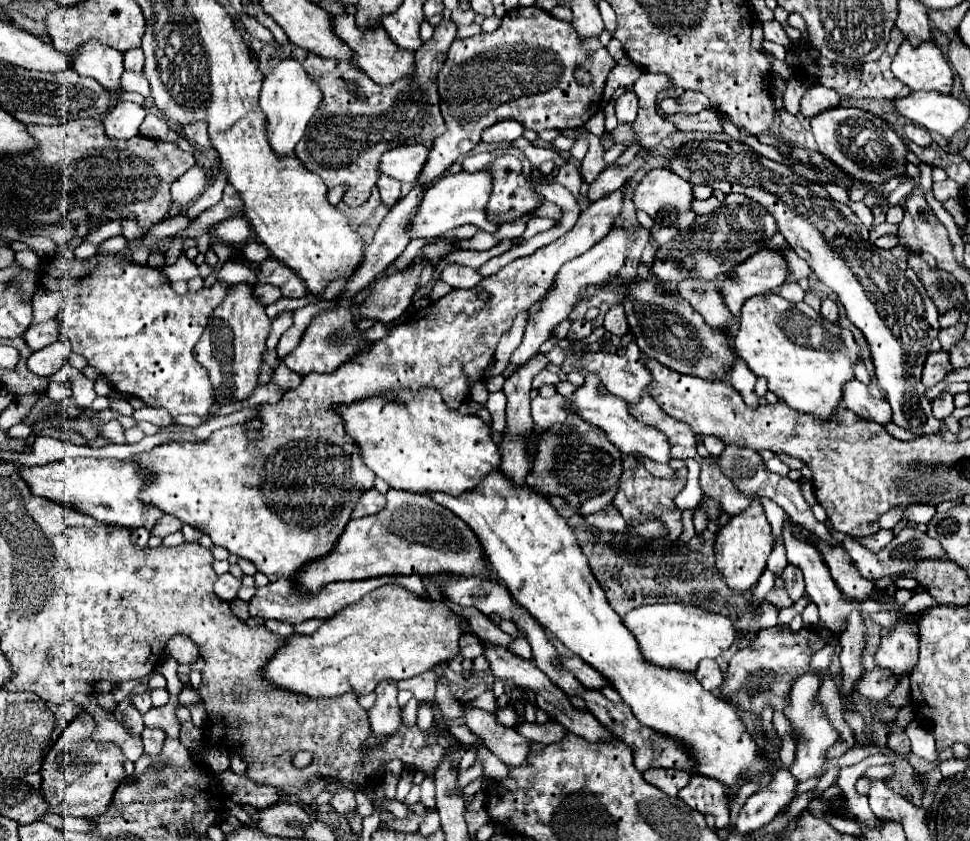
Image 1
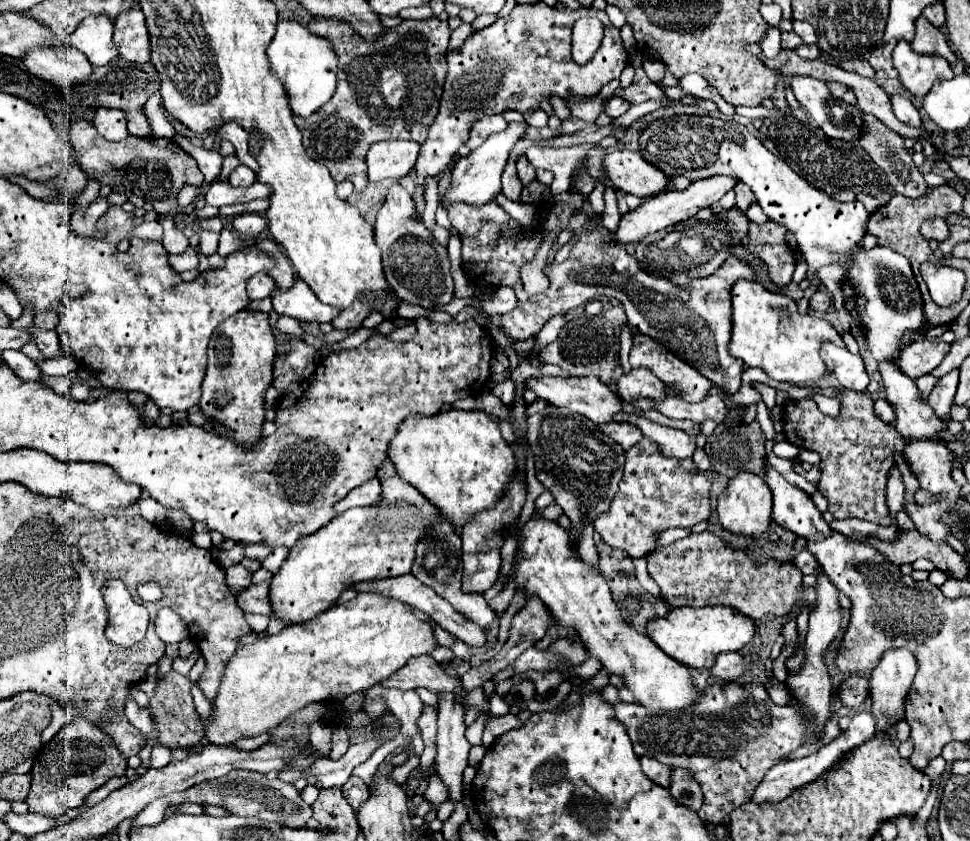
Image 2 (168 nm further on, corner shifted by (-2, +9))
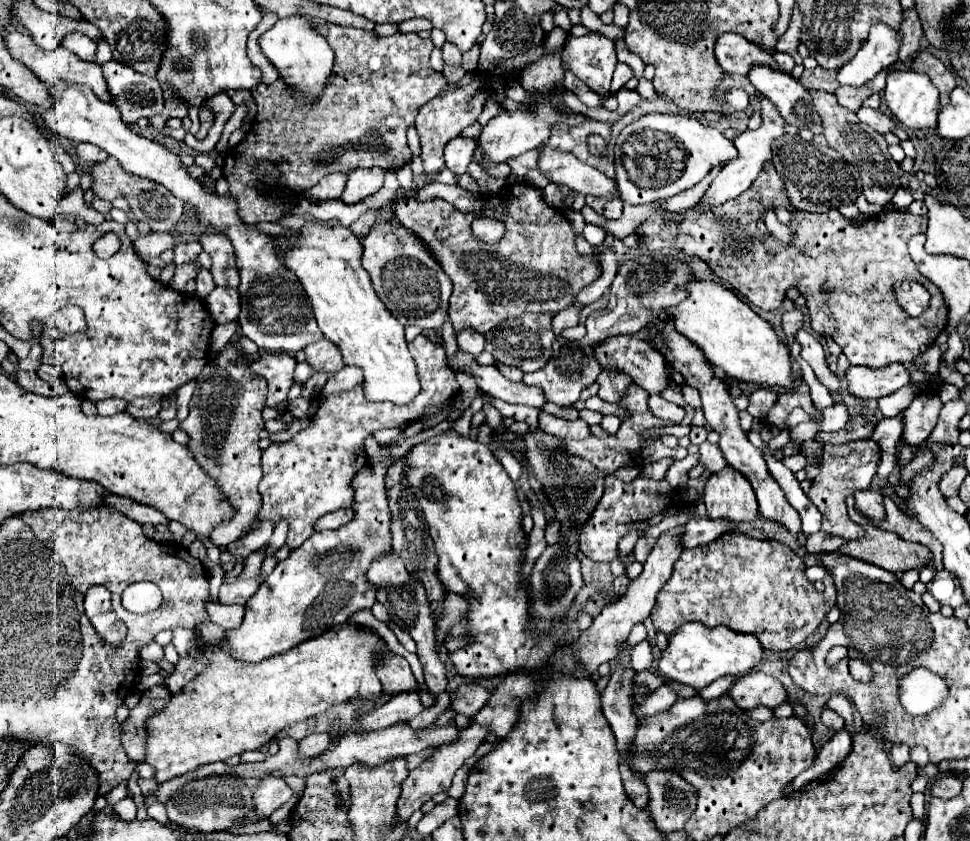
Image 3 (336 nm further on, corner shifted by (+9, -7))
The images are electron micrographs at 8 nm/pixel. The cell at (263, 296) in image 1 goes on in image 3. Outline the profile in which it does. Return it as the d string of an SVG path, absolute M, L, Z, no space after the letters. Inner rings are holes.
M217 286L209 296L207 296L207 308L211 316L215 318L217 324L237 320L237 314L241 312L241 296L237 288L223 288Z

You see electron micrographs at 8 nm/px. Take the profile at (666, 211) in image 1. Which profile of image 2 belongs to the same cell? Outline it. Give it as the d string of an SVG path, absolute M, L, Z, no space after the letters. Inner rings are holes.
M614 150L604 156L602 166L614 188L634 196L658 194L668 184L668 176L648 164L638 152Z

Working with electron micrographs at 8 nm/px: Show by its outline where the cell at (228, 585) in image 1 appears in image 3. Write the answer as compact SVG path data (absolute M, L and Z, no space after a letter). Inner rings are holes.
M237 578L231 584L221 584L219 602L221 604L247 604L247 600L257 592L257 580L241 580Z

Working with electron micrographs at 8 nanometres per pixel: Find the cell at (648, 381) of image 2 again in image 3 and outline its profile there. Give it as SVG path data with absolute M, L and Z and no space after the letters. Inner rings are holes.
M603 370L601 376L597 378L599 382L599 398L605 402L621 402L627 394L627 390L633 386L633 380L625 374L617 374L617 372L609 372Z

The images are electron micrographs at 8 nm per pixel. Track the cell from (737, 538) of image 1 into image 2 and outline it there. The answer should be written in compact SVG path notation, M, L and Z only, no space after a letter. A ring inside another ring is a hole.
M738 472L738 476L728 480L726 490L718 496L716 510L720 516L722 528L736 532L736 534L750 536L750 538L760 538L770 526L772 492L770 492L768 484L760 476L756 476L754 472Z

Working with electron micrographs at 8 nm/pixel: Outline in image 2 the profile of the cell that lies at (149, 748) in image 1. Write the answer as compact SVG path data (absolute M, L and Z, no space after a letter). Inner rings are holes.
M154 744L154 748L152 748L152 756L150 756L150 764L152 764L152 768L166 766L166 764L170 762L170 752L172 752L172 750L168 750L166 746L162 746L162 744Z

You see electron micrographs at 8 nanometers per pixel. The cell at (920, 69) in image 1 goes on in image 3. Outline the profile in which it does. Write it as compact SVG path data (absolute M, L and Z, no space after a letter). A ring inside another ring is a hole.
M891 70L887 74L885 102L891 114L911 130L935 128L939 114L939 90L925 74Z

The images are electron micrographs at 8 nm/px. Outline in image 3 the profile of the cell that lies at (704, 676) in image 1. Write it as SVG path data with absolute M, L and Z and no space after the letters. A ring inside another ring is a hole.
M753 672L743 678L739 678L731 688L729 696L737 702L741 710L751 710L759 704L765 704L769 708L777 708L785 702L787 690L783 684L763 672Z

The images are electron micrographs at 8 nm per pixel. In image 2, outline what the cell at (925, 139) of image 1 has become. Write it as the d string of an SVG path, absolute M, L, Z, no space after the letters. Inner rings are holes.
M890 96L890 104L892 104L892 110L896 114L896 118L908 126L914 126L914 128L920 128L922 122L920 122L920 114L916 110L916 106L906 98L906 96Z

